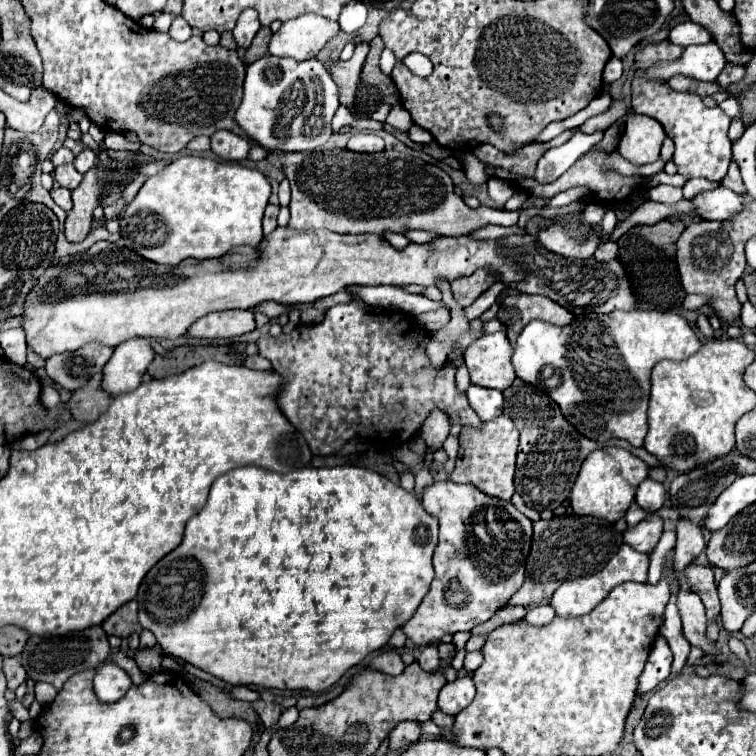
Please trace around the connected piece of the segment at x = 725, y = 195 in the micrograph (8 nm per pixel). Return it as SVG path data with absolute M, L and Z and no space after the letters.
M724 186L698 192L692 198L692 206L702 220L728 220L742 210L742 202L742 196Z

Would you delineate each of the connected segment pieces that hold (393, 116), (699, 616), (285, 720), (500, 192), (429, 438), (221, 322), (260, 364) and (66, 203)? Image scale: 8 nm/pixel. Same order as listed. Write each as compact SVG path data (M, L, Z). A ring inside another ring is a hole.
M396 106L390 110L388 114L388 124L402 130L402 132L408 132L408 128L412 128L412 120L408 116L408 112L404 112L402 106Z
M680 588L678 590L678 610L684 626L684 636L692 646L704 648L706 654L714 650L714 642L706 640L706 616L704 616L704 604L700 596L692 590ZM680 602L680 604L678 604Z
M290 707L285 710L277 723L277 731L280 731L284 728L288 728L296 722L299 717L299 710L296 707Z
M490 178L488 180L488 194L496 202L496 206L500 208L514 194L514 182L500 180L500 178Z
M434 410L420 430L420 436L424 438L428 450L432 450L432 448L440 450L444 440L448 438L448 434L450 434L450 422L448 422L448 416L440 410Z
M224 310L216 314L208 314L200 320L196 320L188 336L194 338L232 338L246 332L252 332L256 328L254 312L252 310Z
M248 356L246 362L244 362L244 366L252 368L252 370L272 370L270 360L266 360L266 358L262 358L262 356Z
M58 186L58 188L54 188L50 194L52 194L52 200L54 200L62 210L66 210L66 212L72 210L72 198L70 198L70 190L68 190L68 188L60 188L60 186Z

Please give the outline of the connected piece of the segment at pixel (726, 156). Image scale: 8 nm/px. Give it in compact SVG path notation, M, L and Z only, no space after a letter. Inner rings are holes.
M670 40L648 44L636 52L636 74L632 78L632 110L636 114L648 114L664 126L666 134L676 144L674 162L678 166L678 174L686 178L702 176L720 182L726 176L728 164L732 160L732 142L728 138L730 118L718 106L708 108L698 94L674 92L668 82L646 80L648 68L660 62L678 60L680 52L684 52L684 48L672 44Z

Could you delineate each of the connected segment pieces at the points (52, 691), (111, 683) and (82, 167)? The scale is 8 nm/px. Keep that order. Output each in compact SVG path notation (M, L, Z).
M36 682L36 700L42 704L42 706L46 706L46 704L50 704L54 698L56 698L56 688L52 688L52 684L48 684L48 682Z
M104 662L94 678L94 692L100 702L120 700L132 686L130 676L112 662Z
M82 150L82 152L76 156L76 160L74 160L74 168L84 174L84 172L88 172L88 168L92 168L94 162L96 162L94 152L92 152L92 150Z

